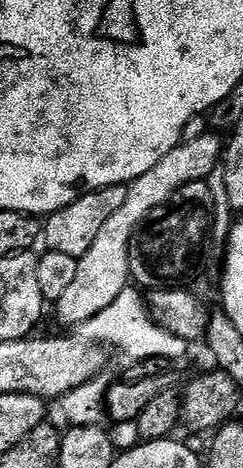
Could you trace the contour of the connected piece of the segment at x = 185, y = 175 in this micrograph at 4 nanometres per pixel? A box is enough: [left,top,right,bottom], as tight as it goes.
[56,131,224,326]

